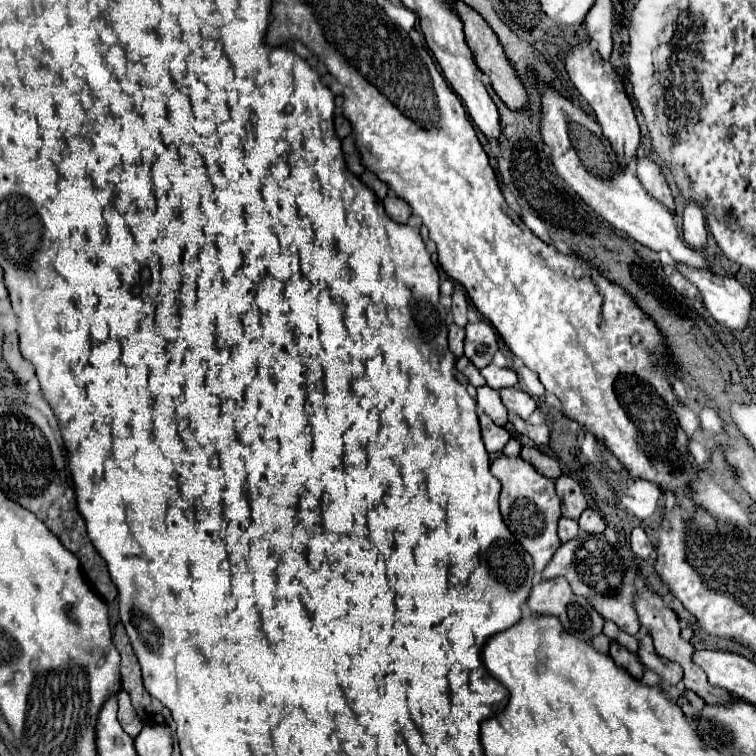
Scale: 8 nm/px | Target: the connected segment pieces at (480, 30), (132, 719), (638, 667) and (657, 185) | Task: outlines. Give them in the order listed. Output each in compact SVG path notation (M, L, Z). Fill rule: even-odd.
M454 2L454 10L458 12L458 16L464 22L464 34L466 34L466 42L470 46L470 50L476 56L476 64L478 68L492 80L492 88L496 90L498 98L514 112L524 112L530 104L528 104L528 92L524 82L518 78L514 66L510 64L510 60L506 60L506 52L502 48L502 44L498 44L498 36L494 36L494 32L490 32L490 26L486 24L486 20L476 12L470 10L466 4L462 2Z
M118 692L118 704L120 704L120 710L118 710L118 720L122 724L124 730L130 732L130 736L138 734L136 730L142 728L142 722L138 720L138 714L134 712L134 706L130 704L130 696L126 696L126 692Z
M610 642L610 656L614 658L614 662L618 664L618 666L622 666L622 668L626 668L634 678L642 678L642 670L644 670L644 666L642 666L642 662L640 662L640 658L638 658L638 654L634 654L634 652L630 652L628 648L624 648L622 644L618 644L618 642Z
M642 156L636 160L636 172L638 172L638 178L640 182L644 184L644 188L656 198L660 200L664 206L668 206L672 212L674 212L674 198L670 194L670 188L668 188L668 182L660 170L660 166L648 158L648 156Z

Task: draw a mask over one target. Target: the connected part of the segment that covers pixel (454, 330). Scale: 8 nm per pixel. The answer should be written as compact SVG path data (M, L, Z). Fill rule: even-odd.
M456 324L448 326L448 344L450 350L456 358L460 358L464 354L464 328L458 328Z

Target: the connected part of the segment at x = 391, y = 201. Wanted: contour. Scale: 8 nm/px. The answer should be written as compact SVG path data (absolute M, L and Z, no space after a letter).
M388 194L388 196L386 196L386 200L384 200L384 208L386 208L388 216L390 216L392 220L400 222L400 224L406 224L408 218L412 216L410 206L408 206L402 198L398 198L396 194Z

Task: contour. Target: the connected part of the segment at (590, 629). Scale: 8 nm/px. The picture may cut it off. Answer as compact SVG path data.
M558 576L558 578L550 578L550 580L542 580L538 582L530 596L528 596L528 608L534 612L534 614L554 614L558 616L558 620L562 622L562 626L572 632L574 636L578 636L580 640L586 640L590 642L596 634L602 632L602 624L604 624L604 618L592 608L592 604L584 598L584 596L576 596L570 588L570 584Z

